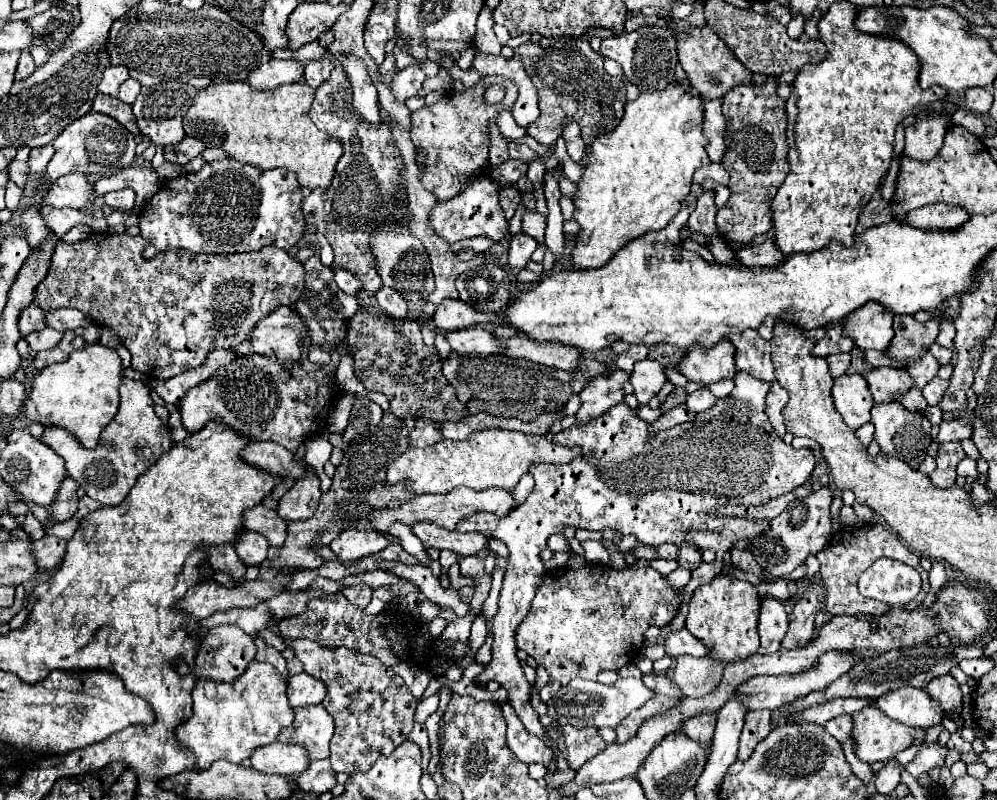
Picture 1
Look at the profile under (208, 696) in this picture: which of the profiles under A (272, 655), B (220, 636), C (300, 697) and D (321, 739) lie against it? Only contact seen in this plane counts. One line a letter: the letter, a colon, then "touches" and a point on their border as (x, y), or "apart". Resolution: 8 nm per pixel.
A: touches (273, 666)
B: touches (225, 681)
C: touches (286, 696)
D: touches (287, 726)

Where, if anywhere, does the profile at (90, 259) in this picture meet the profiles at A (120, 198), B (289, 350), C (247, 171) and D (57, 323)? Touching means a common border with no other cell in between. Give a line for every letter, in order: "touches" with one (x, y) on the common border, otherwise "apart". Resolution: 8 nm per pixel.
A: apart
B: touches (260, 320)
C: touches (204, 252)
D: touches (73, 308)

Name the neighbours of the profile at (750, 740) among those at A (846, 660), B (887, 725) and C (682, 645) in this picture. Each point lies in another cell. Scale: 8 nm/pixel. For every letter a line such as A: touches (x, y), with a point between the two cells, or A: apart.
A: touches (761, 709)
B: apart
C: apart

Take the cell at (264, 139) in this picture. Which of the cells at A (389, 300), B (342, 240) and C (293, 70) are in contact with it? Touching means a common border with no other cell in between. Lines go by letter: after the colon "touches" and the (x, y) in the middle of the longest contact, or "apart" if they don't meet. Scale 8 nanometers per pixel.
A: apart
B: touches (331, 136)
C: touches (272, 88)

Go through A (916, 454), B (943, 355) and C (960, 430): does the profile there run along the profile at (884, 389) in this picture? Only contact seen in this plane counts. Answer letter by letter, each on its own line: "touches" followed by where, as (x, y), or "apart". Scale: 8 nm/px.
A: touches (886, 402)
B: apart
C: apart

